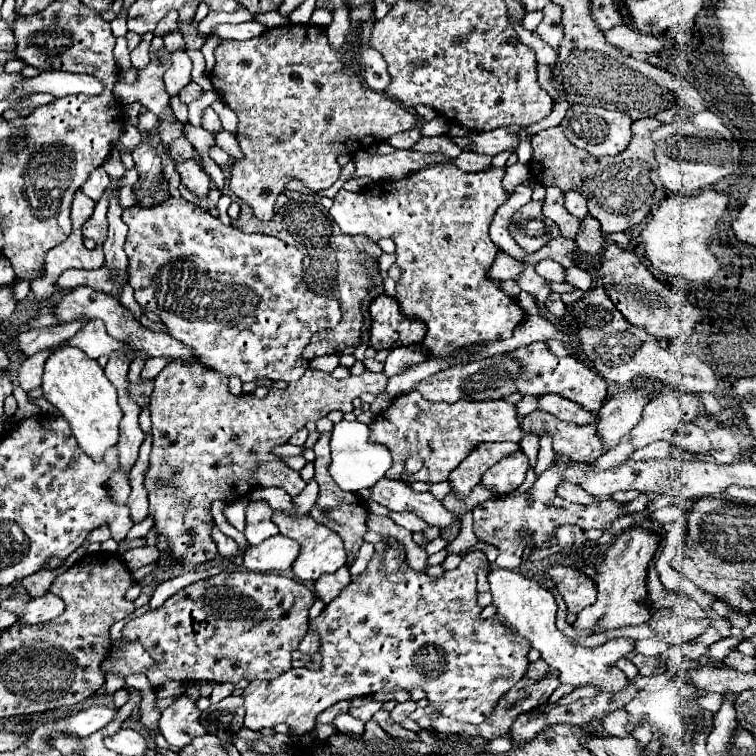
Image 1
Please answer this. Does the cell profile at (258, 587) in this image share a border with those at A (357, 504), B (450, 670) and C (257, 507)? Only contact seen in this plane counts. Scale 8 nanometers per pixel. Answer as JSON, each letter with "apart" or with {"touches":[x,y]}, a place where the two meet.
{"A":"apart","B":{"touches":[271,679]},"C":"apart"}

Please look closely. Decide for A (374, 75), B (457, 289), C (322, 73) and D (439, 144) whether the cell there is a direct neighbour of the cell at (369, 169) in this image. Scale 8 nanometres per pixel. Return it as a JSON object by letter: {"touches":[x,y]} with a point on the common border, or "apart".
{"A":"apart","B":{"touches":[397,179]},"C":{"touches":[358,152]},"D":{"touches":[431,153]}}

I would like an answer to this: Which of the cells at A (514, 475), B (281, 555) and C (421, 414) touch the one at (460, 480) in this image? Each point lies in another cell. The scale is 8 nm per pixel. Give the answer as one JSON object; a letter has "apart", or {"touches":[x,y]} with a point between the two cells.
{"A":{"touches":[496,463]},"B":"apart","C":{"touches":[475,447]}}

